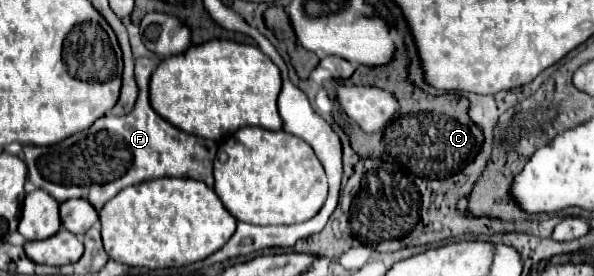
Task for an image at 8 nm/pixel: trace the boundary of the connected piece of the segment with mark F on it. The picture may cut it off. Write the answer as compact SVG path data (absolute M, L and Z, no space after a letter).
M136 58L134 76L138 84L138 100L130 114L106 114L88 130L78 132L56 146L24 146L28 180L36 188L46 190L58 202L68 198L84 198L96 210L100 210L122 188L152 178L196 178L212 188L212 162L216 156L216 142L186 134L152 110L148 100L148 84L156 66L158 62L154 58Z

